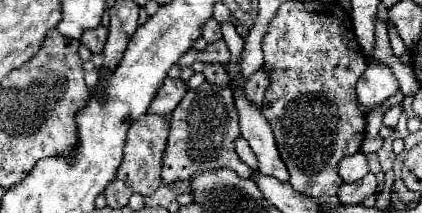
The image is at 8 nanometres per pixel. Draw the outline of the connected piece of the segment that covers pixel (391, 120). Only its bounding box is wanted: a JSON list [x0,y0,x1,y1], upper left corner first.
[382,106,402,127]

